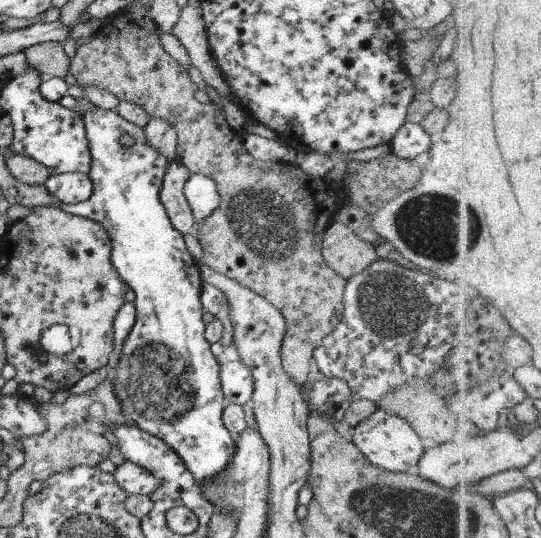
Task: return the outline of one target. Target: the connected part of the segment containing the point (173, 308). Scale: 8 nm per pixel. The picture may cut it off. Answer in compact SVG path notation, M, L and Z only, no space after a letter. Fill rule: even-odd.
M90 108L81 115L81 120L90 156L88 176L92 191L85 202L63 205L57 200L56 206L63 212L88 218L104 228L111 243L110 263L119 280L134 293L135 320L121 345L114 372L110 374L107 367L94 370L78 380L69 392L72 395L91 392L108 375L110 378L113 376L113 392L125 419L164 442L181 459L198 486L202 486L204 481L219 474L229 464L235 443L234 437L221 422L225 402L219 384L219 364L203 336L205 325L201 320L204 311L199 300L202 286L199 264L186 250L183 236L170 225L159 200L168 162L147 144L143 128L123 120L115 111ZM124 134L134 141L128 148L119 142Z

